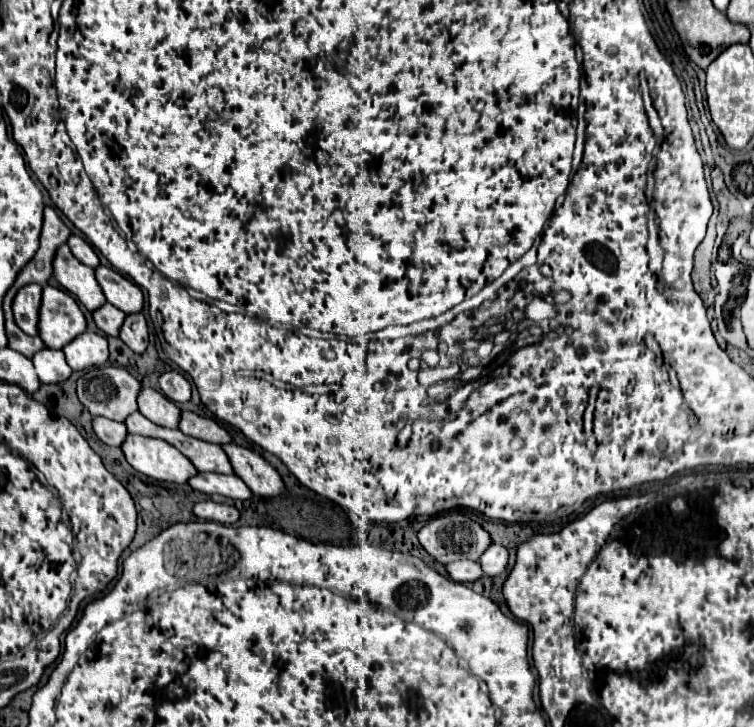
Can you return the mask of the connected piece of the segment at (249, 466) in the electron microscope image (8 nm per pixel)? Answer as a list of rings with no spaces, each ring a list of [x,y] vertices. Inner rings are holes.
[[[234,442],[222,444],[222,450],[226,452],[234,474],[244,480],[244,484],[252,490],[256,496],[276,496],[284,490],[284,482],[280,474],[252,449],[238,446]]]

